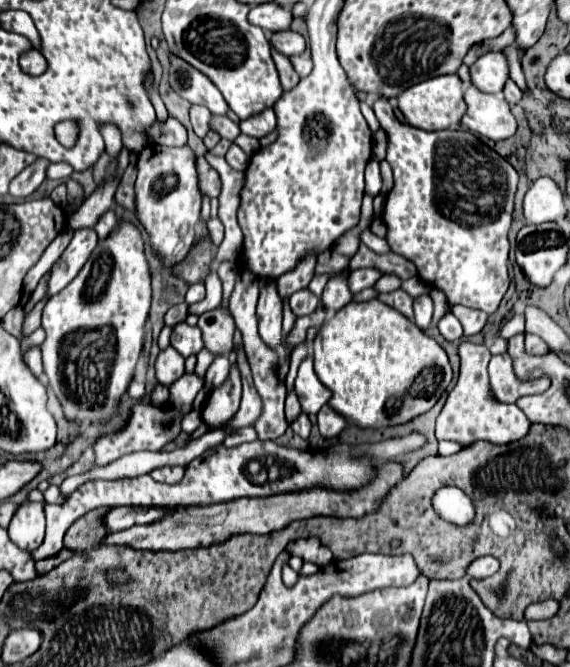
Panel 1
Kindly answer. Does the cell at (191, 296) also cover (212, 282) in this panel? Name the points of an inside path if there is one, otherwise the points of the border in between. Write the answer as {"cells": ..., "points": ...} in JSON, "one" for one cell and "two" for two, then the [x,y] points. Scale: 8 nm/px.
{"cells":"two","points":[[189,304],[198,303],[198,301],[202,301],[202,299],[204,299],[204,297],[206,296],[205,285],[202,281]]}

